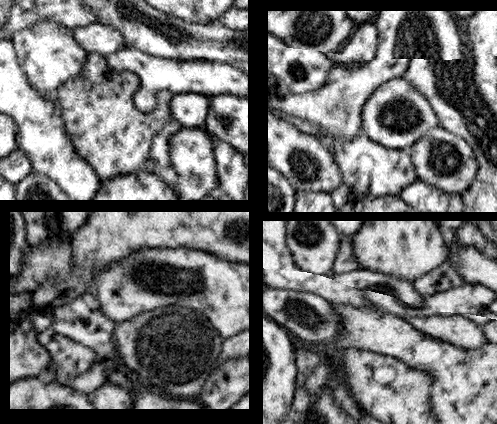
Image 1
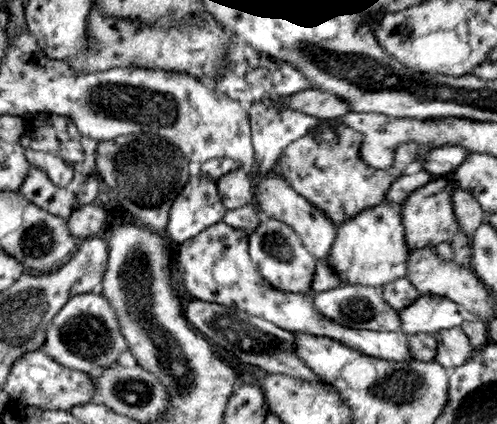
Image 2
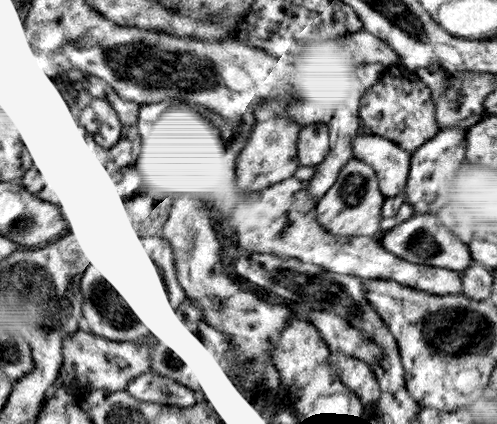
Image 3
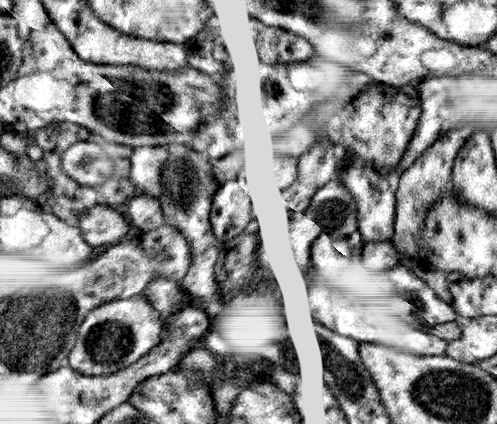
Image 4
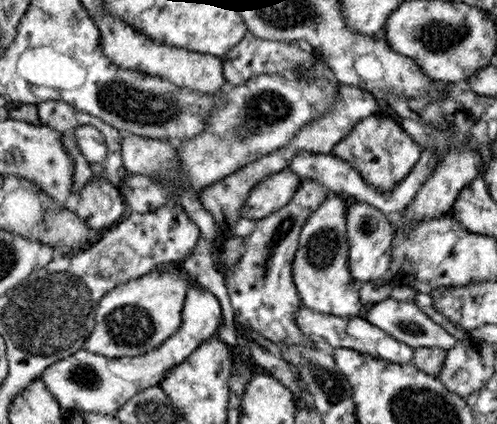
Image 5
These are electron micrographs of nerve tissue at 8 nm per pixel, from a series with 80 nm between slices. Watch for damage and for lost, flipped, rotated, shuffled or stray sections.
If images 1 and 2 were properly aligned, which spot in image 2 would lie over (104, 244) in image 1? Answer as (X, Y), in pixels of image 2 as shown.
(78, 68)

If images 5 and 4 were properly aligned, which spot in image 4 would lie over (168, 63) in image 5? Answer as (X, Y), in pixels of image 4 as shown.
(138, 57)

